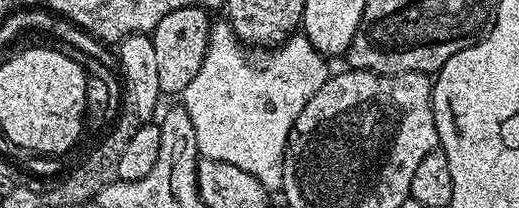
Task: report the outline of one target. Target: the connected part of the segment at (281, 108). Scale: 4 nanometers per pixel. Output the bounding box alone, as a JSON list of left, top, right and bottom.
[180,23,327,191]

